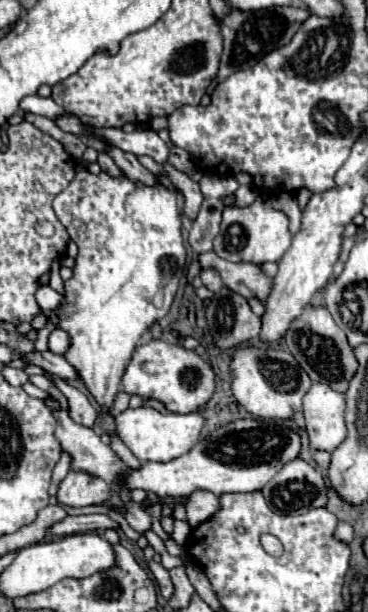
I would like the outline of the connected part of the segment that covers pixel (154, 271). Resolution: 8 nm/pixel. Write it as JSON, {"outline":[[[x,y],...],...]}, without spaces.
{"outline":[[[79,164],[71,184],[53,200],[59,222],[67,228],[71,240],[79,248],[73,276],[65,280],[65,294],[57,308],[57,326],[69,334],[69,348],[63,356],[77,370],[81,382],[101,406],[101,414],[113,410],[121,376],[141,334],[169,312],[179,288],[179,278],[183,276],[183,266],[187,264],[187,250],[181,236],[179,190],[171,186],[173,184],[167,184],[161,178],[157,178],[153,186],[147,186],[143,182],[131,182],[127,176],[109,176],[105,170],[91,174]]]}

